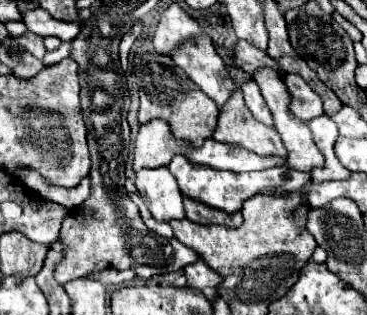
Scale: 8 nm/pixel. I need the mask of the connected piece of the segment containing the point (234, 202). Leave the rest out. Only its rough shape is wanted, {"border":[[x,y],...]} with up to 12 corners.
{"border":[[177,155],[169,171],[183,197],[237,213],[265,187],[301,191],[309,173],[287,165],[215,171]]}

